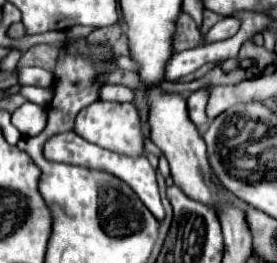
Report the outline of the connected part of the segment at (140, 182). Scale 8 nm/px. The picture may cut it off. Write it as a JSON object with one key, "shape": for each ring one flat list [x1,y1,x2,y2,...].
{"shape":[[61,132,61,134,51,136,45,142,45,156,47,156,47,160,69,162,69,164,85,166,89,170,101,170,101,172,107,172,107,174,123,180,139,196,139,200,151,210,151,214,157,220,165,218,165,210,163,210,163,204,161,204,161,198,159,198,157,180,155,180,155,168,149,164,147,156,123,156,123,154,117,154,117,152,109,152,105,148,99,148,99,146,83,140,75,132]]}

